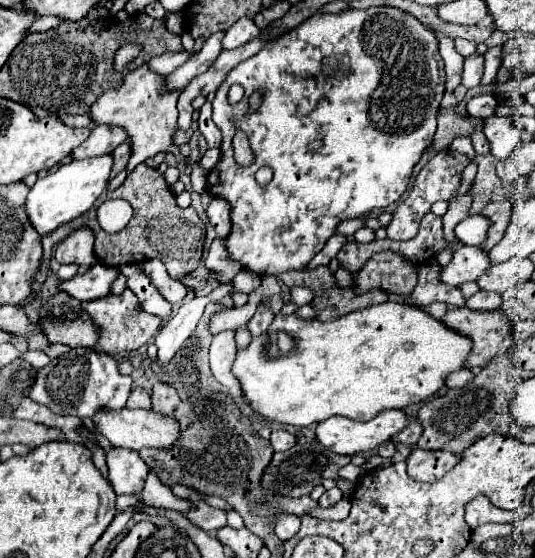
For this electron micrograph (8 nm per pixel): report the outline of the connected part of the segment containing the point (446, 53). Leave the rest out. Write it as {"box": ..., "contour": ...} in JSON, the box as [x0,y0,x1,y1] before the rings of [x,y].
{"box":[436,34,464,92],"contour":[[[436,34],[436,38],[440,42],[440,56],[444,60],[446,90],[448,92],[454,92],[460,86],[460,80],[462,80],[462,64],[464,64],[464,58],[456,52],[454,40],[444,38],[444,34]]]}

